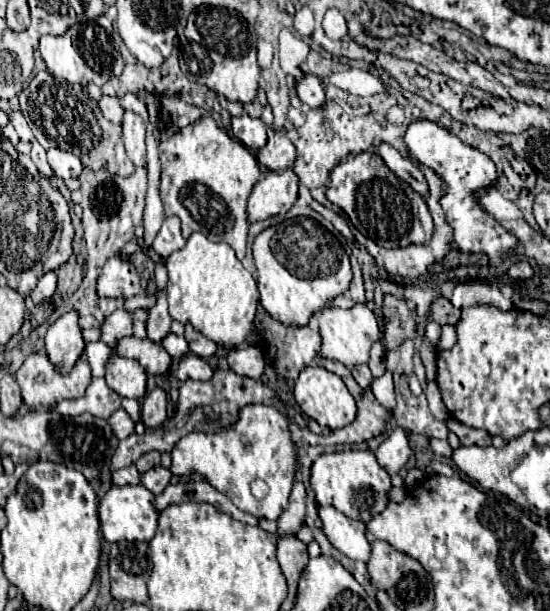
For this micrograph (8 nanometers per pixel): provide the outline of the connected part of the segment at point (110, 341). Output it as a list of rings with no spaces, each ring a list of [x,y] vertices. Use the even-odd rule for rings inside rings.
[[[127,310],[113,312],[103,322],[103,328],[101,328],[101,340],[111,348],[115,348],[121,338],[131,336],[131,334],[133,334],[133,322],[131,322],[131,314]]]

